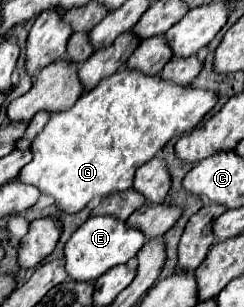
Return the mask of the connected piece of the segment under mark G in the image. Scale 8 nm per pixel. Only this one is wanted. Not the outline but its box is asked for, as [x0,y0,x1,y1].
[20,70,218,214]

